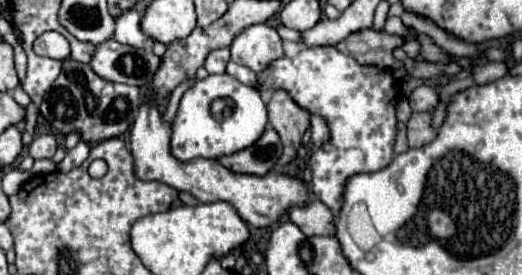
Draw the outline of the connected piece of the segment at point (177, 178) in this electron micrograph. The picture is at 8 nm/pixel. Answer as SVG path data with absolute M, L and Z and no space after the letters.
M143 102L139 106L137 118L131 128L131 154L135 158L135 174L141 180L157 180L179 192L193 194L199 202L229 202L237 214L251 226L265 228L275 224L289 208L303 206L307 196L307 186L301 178L291 178L285 174L269 172L267 176L233 174L217 160L195 158L181 162L171 154L171 124L163 122L159 104Z

